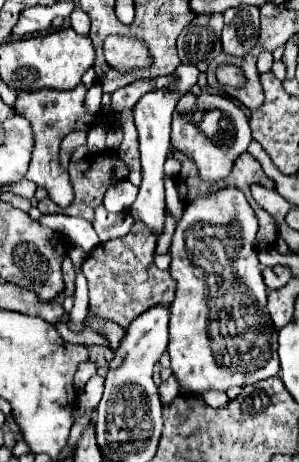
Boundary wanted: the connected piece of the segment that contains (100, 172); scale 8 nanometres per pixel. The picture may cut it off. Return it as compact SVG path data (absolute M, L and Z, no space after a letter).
M99 151L99 153L93 153L91 157L85 157L83 161L71 161L69 163L69 175L71 175L73 191L75 191L75 201L67 209L61 209L51 199L43 199L43 201L39 201L37 207L39 207L41 213L63 213L63 215L71 215L71 217L83 217L89 223L93 223L93 211L95 211L97 205L103 203L107 187L113 185L113 183L117 183L117 181L127 179L129 167L119 157L117 151Z

